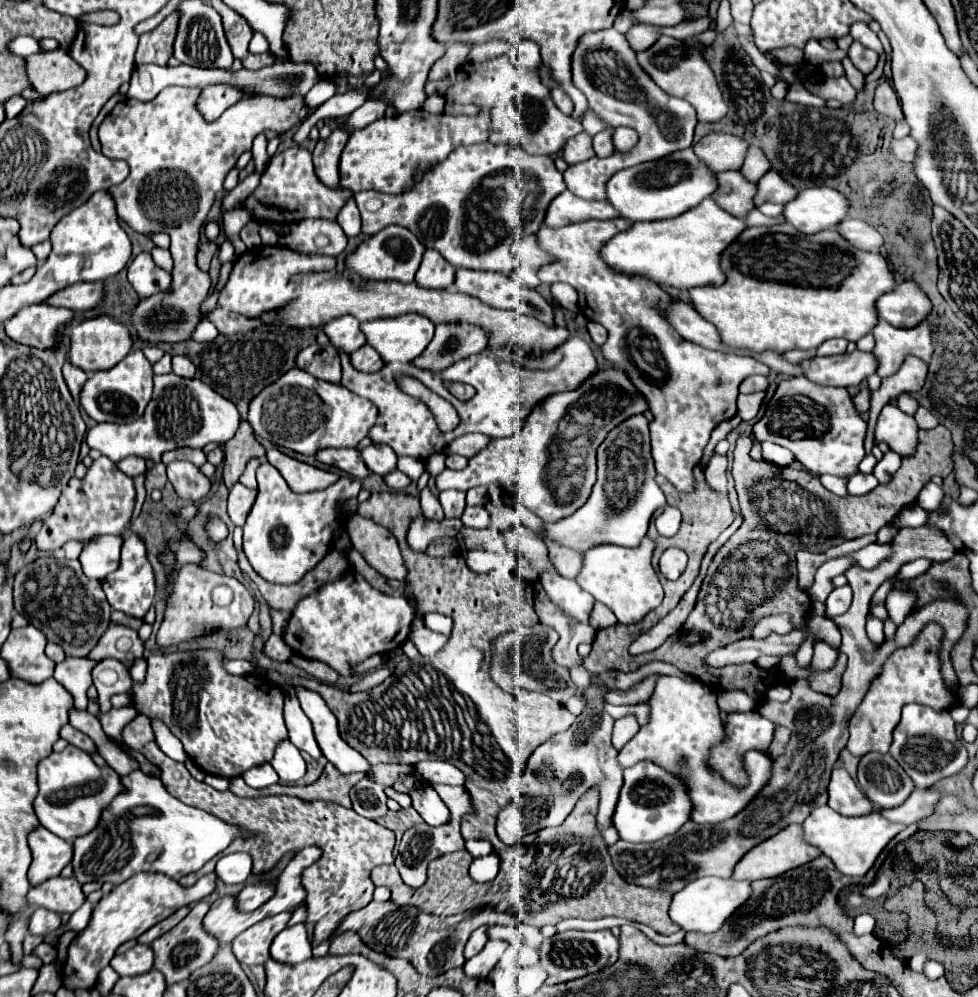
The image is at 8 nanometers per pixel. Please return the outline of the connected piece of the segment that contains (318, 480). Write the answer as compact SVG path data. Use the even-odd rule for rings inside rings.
M277 447L267 451L267 461L271 465L275 465L275 469L283 475L283 479L295 493L311 493L311 491L327 489L329 485L333 485L339 479L339 475L317 469L303 461L297 461L297 459L281 453Z

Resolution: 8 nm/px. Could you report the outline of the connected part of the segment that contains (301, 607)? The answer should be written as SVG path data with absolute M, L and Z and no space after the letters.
M349 569L339 581L323 585L321 589L317 589L317 593L311 593L309 597L297 603L285 631L285 641L293 649L293 653L299 653L307 659L323 661L331 665L335 671L339 671L339 675L351 675L353 663L359 663L375 653L387 653L397 649L407 639L413 617L415 611L407 597L391 597L377 589L371 589L371 585L363 579L363 575Z

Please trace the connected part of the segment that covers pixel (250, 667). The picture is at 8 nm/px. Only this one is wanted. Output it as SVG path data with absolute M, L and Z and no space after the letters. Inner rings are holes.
M227 661L225 663L225 669L231 673L231 675L247 675L251 671L257 671L257 667L249 661Z

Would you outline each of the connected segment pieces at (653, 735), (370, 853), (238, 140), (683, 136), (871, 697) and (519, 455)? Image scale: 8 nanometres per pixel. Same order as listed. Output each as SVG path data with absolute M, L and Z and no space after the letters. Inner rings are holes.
M661 675L649 699L649 705L651 705L649 723L641 727L639 733L619 751L619 763L623 767L631 767L637 761L649 759L681 777L683 783L689 787L689 795L693 801L691 821L719 823L731 819L743 807L747 807L747 803L769 783L773 759L763 751L745 753L745 769L749 773L749 785L743 789L731 787L705 765L709 749L719 739L723 739L723 721L719 719L717 693L711 687L705 687L705 683L699 683L697 679L683 681L679 677Z
M147 715L135 717L125 729L123 729L125 743L143 753L147 761L157 765L161 769L161 783L167 787L167 791L183 801L185 805L203 809L227 823L243 825L249 831L255 833L251 839L235 839L225 851L213 857L213 861L207 861L201 871L182 877L178 882L184 887L194 885L205 873L215 869L215 863L219 857L245 851L253 859L253 873L265 873L271 869L285 853L289 851L301 851L309 845L319 845L323 849L323 855L317 863L313 863L303 873L303 887L307 891L307 921L315 921L315 939L313 943L321 943L335 931L341 917L345 917L349 911L355 911L359 907L365 907L371 901L373 895L373 881L369 877L371 869L383 863L393 863L393 845L395 845L395 833L371 819L365 819L357 815L353 809L345 809L337 803L329 801L301 801L297 797L289 795L277 795L277 797L259 797L259 799L241 799L233 795L231 791L217 791L209 787L203 781L197 781L191 777L191 773L185 769L183 763L175 763L169 759L155 743L151 721Z
M170 86L147 103L123 99L99 125L101 153L111 159L123 159L131 167L123 183L109 187L117 217L145 237L155 233L167 233L171 237L175 289L141 299L131 311L137 337L149 343L185 341L201 319L199 307L211 293L211 279L209 273L197 267L199 237L215 195L239 155L251 151L253 139L259 133L275 131L283 135L309 115L303 97L273 99L259 95L235 103L215 121L205 121L196 107L201 91L198 87Z
M603 29L583 35L579 47L571 57L571 75L573 85L587 97L589 107L605 123L625 125L639 133L639 143L629 153L613 153L611 157L599 159L591 157L583 163L569 165L563 177L567 179L567 189L581 199L599 199L605 201L605 183L621 169L639 165L643 161L661 159L673 151L691 147L693 129L697 125L695 109L683 101L667 95L653 79L635 63L635 51L615 29Z
M929 623L923 627L921 635L915 637L915 641L909 647L897 649L885 663L883 673L871 683L865 699L857 707L855 715L849 723L849 743L847 749L863 757L869 751L887 753L891 745L891 733L901 717L901 707L907 703L923 703L929 705L935 711L951 711L957 703L955 691L951 691L943 677L941 677L941 639L943 639L943 627L939 623Z
M597 369L595 375L587 377L577 389L549 395L543 403L539 403L527 417L527 423L519 429L518 435L493 439L481 453L471 457L469 465L461 471L445 469L437 475L437 489L467 491L477 485L486 485L489 500L485 508L490 513L491 525L502 531L513 523L505 517L506 507L507 511L514 511L502 500L506 489L545 523L555 523L575 513L589 499L597 471L595 455L603 437L607 437L611 429L631 415L639 415L643 411L647 411L647 401L623 369ZM487 465L493 469L493 477L487 477Z

